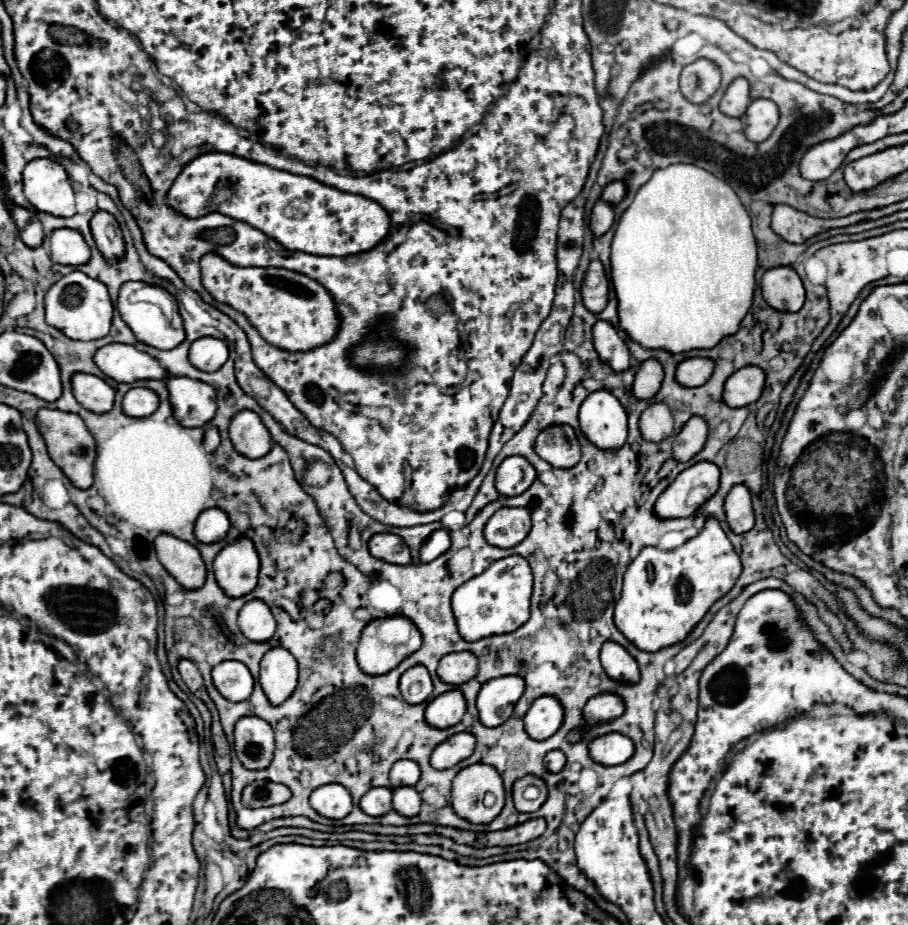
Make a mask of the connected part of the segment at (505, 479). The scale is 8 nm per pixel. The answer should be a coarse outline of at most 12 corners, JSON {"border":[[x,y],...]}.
{"border":[[506,457],[496,471],[504,497],[522,495],[538,477],[524,457]]}

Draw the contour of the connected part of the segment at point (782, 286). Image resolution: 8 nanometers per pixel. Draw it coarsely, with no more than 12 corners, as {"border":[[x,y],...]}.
{"border":[[792,267],[768,269],[762,297],[776,311],[800,311],[804,285]]}

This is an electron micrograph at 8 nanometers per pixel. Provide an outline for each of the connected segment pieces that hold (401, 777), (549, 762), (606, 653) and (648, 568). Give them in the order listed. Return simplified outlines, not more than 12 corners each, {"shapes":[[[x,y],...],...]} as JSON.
{"shapes":[[[400,759],[390,769],[390,787],[416,785],[420,767]],[[550,751],[544,757],[548,771],[562,771],[566,755],[562,751]],[[612,641],[600,651],[604,671],[616,681],[636,683],[638,663]],[[716,519],[674,551],[644,547],[614,623],[642,651],[682,643],[734,587]]]}

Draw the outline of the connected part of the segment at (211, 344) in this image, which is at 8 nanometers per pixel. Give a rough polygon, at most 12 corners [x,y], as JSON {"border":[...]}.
{"border":[[202,337],[190,347],[200,371],[218,371],[228,361],[222,339]]}

